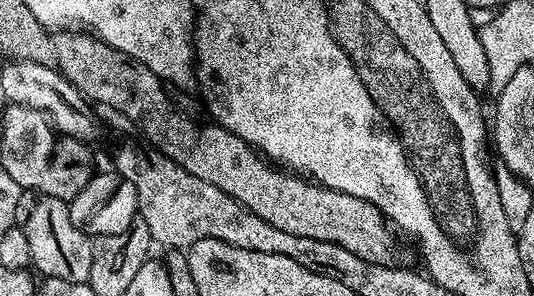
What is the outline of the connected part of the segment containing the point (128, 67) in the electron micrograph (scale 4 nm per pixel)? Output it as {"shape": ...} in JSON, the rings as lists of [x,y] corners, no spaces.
{"shape":[[[61,32],[54,37],[53,43],[56,69],[85,99],[96,105],[107,105],[127,116],[141,134],[145,133],[144,141],[152,149],[165,153],[193,176],[215,185],[255,216],[294,236],[342,245],[362,260],[387,266],[398,261],[398,235],[385,215],[370,202],[338,190],[328,190],[292,172],[282,172],[231,131],[216,124],[204,126],[204,121],[181,113],[171,94],[169,98],[165,91],[168,90],[166,83],[155,72],[121,50],[97,41],[92,34]]]}

